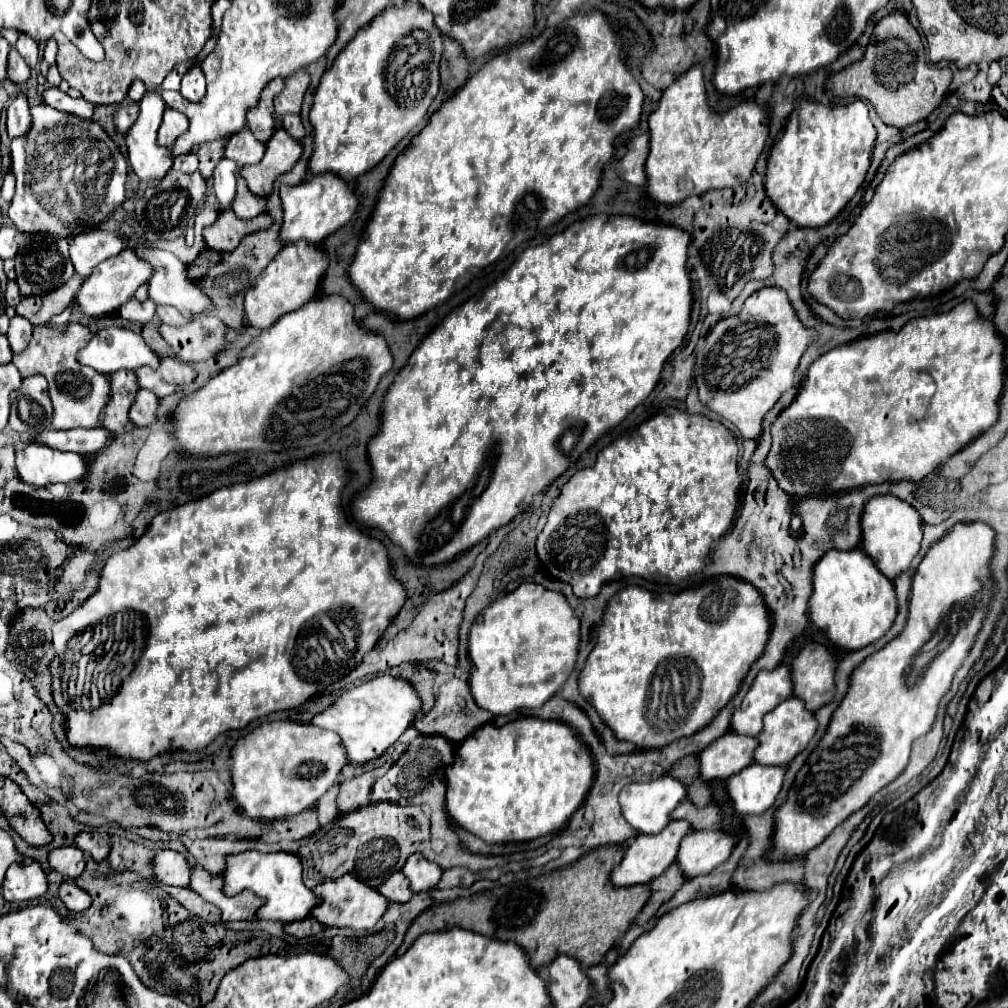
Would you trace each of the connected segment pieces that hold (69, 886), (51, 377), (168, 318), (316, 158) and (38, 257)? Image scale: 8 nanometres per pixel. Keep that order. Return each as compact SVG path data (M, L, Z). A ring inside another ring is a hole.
M64 881L60 885L60 891L58 891L58 897L62 899L62 903L66 905L68 911L84 911L90 907L92 899L86 891L82 891L80 887L76 887L74 881Z
M68 323L66 329L38 325L34 327L34 335L28 349L20 355L14 355L12 359L22 377L32 377L36 373L42 373L46 377L50 387L50 399L54 405L52 429L92 429L100 425L100 413L110 401L108 375L96 373L94 369L78 365L80 361L76 361L76 353L84 349L84 345L88 345L94 335L96 333L82 323Z
M158 307L158 319L170 327L182 327L188 323L188 319L172 307Z
M406 1L400 7L388 7L378 13L372 23L338 53L332 67L324 73L310 111L314 127L314 151L310 159L312 173L336 173L348 185L376 167L426 115L430 103L440 89L442 35L434 25L434 17L422 9L418 1Z
M20 233L18 245L20 249L16 255L16 283L24 297L44 297L44 293L52 293L52 289L58 289L60 285L64 285L64 281L68 281L68 277L74 275L66 239L54 239L50 235L40 233Z

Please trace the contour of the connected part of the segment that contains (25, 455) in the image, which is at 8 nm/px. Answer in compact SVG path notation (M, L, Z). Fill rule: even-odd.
M30 443L16 451L16 469L22 481L34 487L82 481L88 475L88 465L78 453L48 449L48 445Z

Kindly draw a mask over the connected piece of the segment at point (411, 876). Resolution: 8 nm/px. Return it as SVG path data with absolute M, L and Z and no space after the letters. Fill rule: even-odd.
M414 853L414 855L410 855L410 857L406 859L406 863L404 863L404 867L402 867L402 873L404 873L404 877L408 879L410 889L412 889L414 893L418 893L418 891L434 889L434 887L438 885L438 881L440 881L442 869L440 869L436 863L424 859L424 855Z

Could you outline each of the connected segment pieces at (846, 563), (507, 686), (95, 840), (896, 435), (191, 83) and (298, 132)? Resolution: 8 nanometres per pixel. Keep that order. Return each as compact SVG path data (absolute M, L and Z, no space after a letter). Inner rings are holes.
M830 549L816 563L814 593L810 597L810 621L814 625L818 625L822 631L826 631L826 635L830 637L830 641L834 645L852 649L852 651L862 649L862 647L878 641L880 637L884 637L892 629L896 615L898 615L898 601L896 601L896 593L892 589L892 581L878 571L874 561L866 553L862 553L862 549L854 549L854 551Z
M524 581L516 591L504 595L502 599L488 605L468 635L470 643L470 691L482 709L488 709L494 715L506 715L516 709L542 707L550 697L554 697L570 673L576 667L578 647L580 647L580 619L574 615L568 599L558 589L546 589L540 583Z
M94 831L94 833L78 833L74 837L74 845L78 849L82 849L84 853L88 853L96 861L106 859L106 855L110 851L108 833L98 833L98 831Z
M968 299L948 313L910 319L898 333L882 331L840 345L810 365L794 403L772 425L772 447L766 467L778 479L778 467L832 467L830 457L822 455L834 455L834 467L854 473L854 487L900 479L920 481L996 425L1006 377L1004 359L1004 337L1000 337L990 319L980 317L976 305Z
M192 67L184 79L182 79L182 87L180 93L188 99L188 101L200 101L200 97L204 97L206 91L206 83L204 83L204 75L200 67Z
M288 115L288 117L284 117L284 123L282 123L282 127L296 139L296 141L300 141L300 139L304 139L304 135L306 135L306 131L304 131L304 125L302 125L302 121L300 121L300 117L296 117L296 115Z

